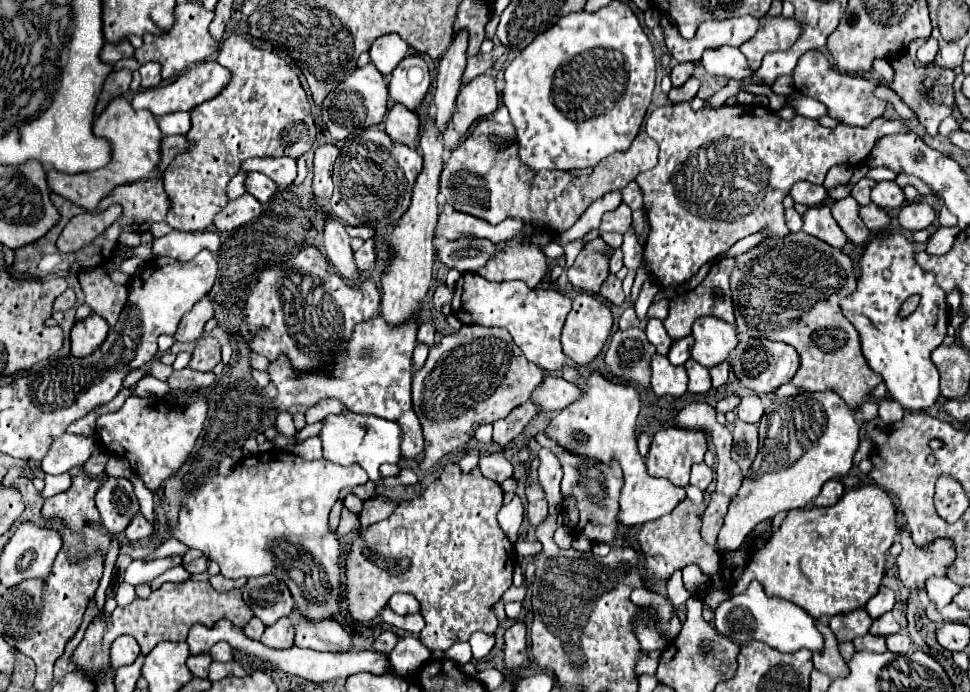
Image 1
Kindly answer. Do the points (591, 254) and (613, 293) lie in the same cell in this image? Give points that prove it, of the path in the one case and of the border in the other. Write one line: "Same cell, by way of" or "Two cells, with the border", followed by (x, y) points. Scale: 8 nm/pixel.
Two cells, with the border (598, 295), (599, 290), (603, 285), (603, 282), (605, 282), (605, 280), (610, 275)

